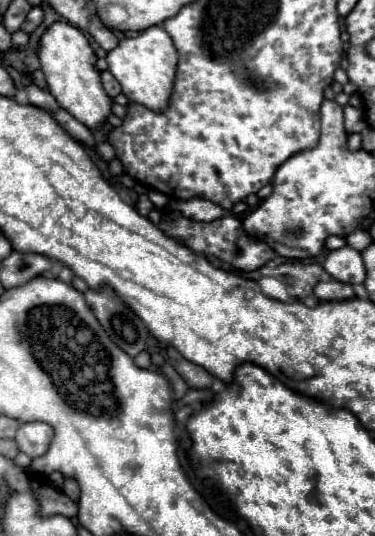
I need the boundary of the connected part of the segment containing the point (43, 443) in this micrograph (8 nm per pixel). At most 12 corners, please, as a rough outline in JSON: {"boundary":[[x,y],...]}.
{"boundary":[[43,421],[21,423],[17,447],[31,459],[41,457],[53,439]]}

